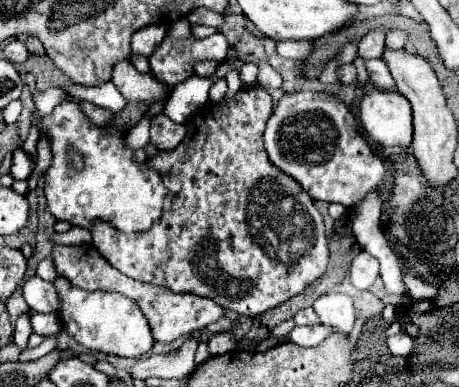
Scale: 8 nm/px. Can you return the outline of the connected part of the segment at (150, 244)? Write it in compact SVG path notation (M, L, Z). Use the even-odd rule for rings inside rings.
M241 88L233 98L225 98L215 106L205 106L203 110L199 110L187 124L187 134L181 140L181 144L173 150L159 150L155 156L149 156L145 160L145 164L151 170L157 170L165 182L167 188L167 196L165 196L165 208L163 214L157 222L153 222L153 226L145 232L133 232L133 234L125 234L119 232L117 228L113 228L109 222L93 222L91 224L91 236L93 236L93 246L99 250L99 254L111 264L115 266L121 274L139 280L139 282L151 282L151 284L159 284L159 286L167 286L173 292L191 292L191 294L199 294L205 298L213 298L217 304L221 304L227 310L233 310L241 316L259 316L283 302L287 302L289 298L301 294L307 286L311 286L317 278L323 276L325 268L327 268L327 258L329 258L329 248L327 248L327 236L325 236L325 224L323 224L323 216L319 214L319 210L313 204L313 198L301 188L301 184L291 178L289 174L281 172L277 166L273 166L273 162L269 160L265 146L263 146L263 130L265 124L269 120L269 116L273 114L273 98L267 90L263 88Z

